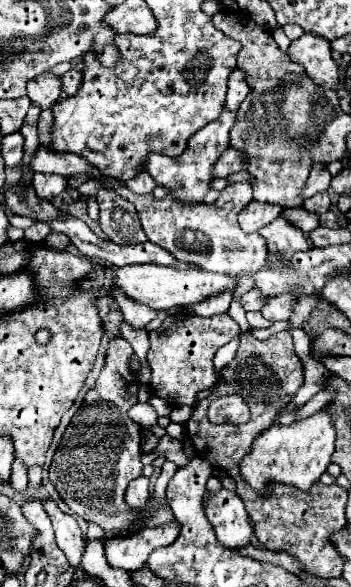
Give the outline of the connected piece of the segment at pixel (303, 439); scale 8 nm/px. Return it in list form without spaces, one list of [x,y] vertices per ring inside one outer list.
[[[325,411],[315,413],[309,419],[291,425],[273,425],[263,431],[253,443],[251,451],[239,463],[239,475],[259,493],[267,495],[271,485],[289,485],[301,491],[309,491],[313,483],[325,473],[335,451],[335,429],[331,415]]]

